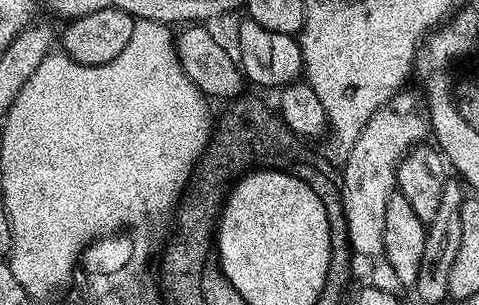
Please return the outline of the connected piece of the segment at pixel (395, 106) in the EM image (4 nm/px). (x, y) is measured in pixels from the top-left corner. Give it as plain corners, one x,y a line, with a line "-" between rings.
402,91
367,119
367,127
359,131
359,139
348,146
345,170
339,176
341,202
347,215
349,243
358,258
377,259
384,254
383,231
387,219
387,199
395,191
397,168
414,145
420,145
430,136
431,126
427,106
420,96

